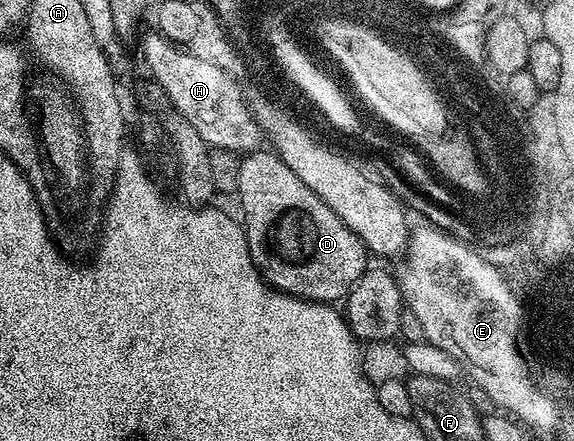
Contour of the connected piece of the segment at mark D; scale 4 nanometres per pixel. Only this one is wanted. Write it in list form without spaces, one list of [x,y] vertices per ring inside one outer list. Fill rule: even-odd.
[[[256,150],[248,152],[239,161],[239,173],[237,174],[237,182],[239,183],[237,200],[243,207],[243,216],[241,215],[241,223],[247,233],[247,245],[251,251],[251,257],[259,270],[259,275],[264,277],[272,288],[287,292],[291,296],[299,296],[302,300],[317,300],[320,304],[331,304],[339,302],[346,297],[351,288],[361,278],[361,274],[369,267],[369,253],[367,247],[363,245],[363,240],[357,238],[357,234],[353,234],[353,230],[349,230],[349,226],[345,226],[345,222],[341,222],[341,218],[337,218],[337,214],[333,214],[333,210],[329,210],[329,206],[325,206],[325,202],[321,202],[321,198],[317,198],[313,194],[313,190],[309,190],[309,186],[305,186],[305,182],[301,182],[301,178],[297,178],[297,174],[293,174],[293,170],[289,170],[289,166],[285,166],[285,162],[280,156],[275,155],[274,151]],[[271,244],[280,244],[285,251],[291,252],[284,260],[279,260],[279,256],[275,252],[271,252]]]

